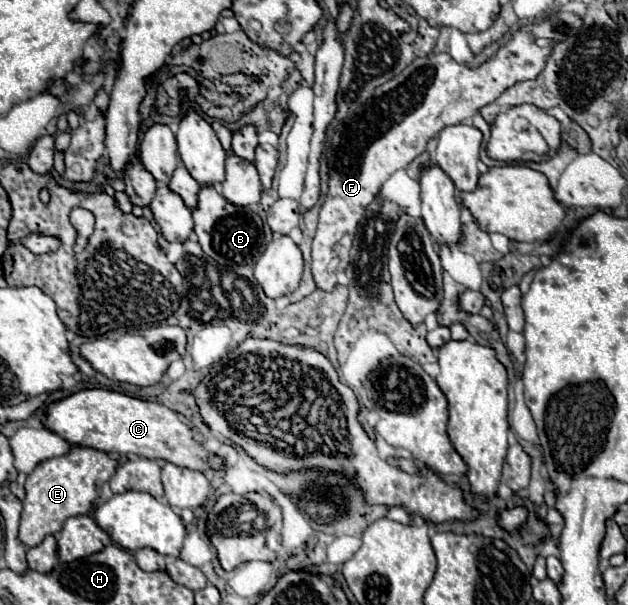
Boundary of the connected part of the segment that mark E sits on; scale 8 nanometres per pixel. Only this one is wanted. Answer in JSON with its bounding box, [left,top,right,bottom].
[20,445,120,547]

